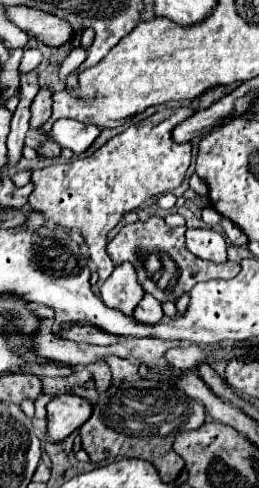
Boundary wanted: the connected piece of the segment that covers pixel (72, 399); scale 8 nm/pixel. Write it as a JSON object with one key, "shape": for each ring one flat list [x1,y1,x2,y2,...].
{"shape":[[72,394,54,396,48,406,46,416,46,434,50,442,62,442,74,430,78,430,86,418,92,414,92,406,88,400]]}

